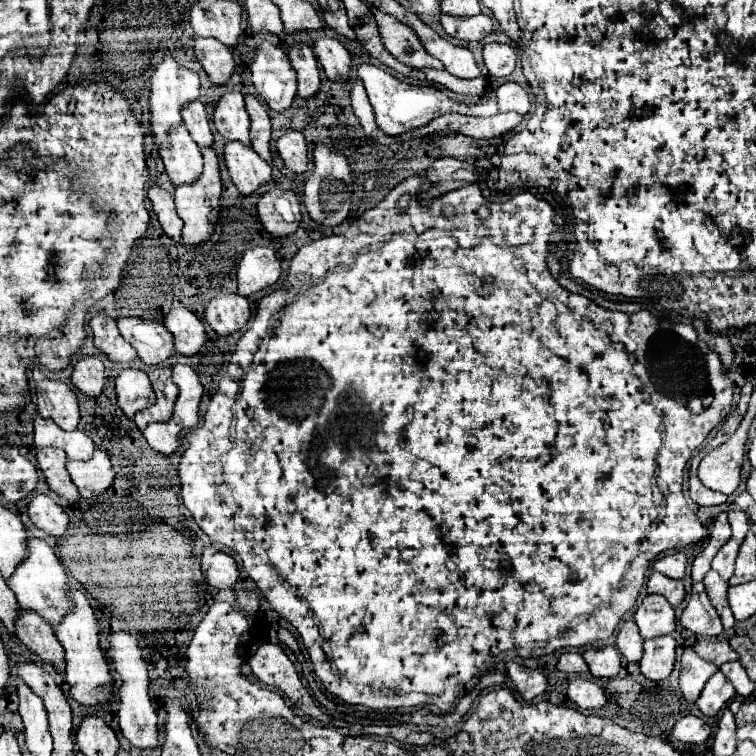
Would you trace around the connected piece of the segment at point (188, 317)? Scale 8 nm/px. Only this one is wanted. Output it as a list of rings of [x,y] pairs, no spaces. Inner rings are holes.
[[[185,307],[171,309],[163,317],[163,325],[167,327],[169,333],[173,333],[177,353],[195,355],[201,351],[201,347],[205,343],[205,327],[193,311],[189,311]]]

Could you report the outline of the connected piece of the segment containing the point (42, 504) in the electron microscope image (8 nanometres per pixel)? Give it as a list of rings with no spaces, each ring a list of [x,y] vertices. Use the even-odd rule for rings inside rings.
[[[33,493],[29,497],[29,519],[39,527],[43,529],[45,533],[49,535],[55,535],[55,537],[61,537],[65,535],[65,529],[69,525],[69,519],[65,515],[65,511],[49,497],[49,495],[43,495],[43,493]]]

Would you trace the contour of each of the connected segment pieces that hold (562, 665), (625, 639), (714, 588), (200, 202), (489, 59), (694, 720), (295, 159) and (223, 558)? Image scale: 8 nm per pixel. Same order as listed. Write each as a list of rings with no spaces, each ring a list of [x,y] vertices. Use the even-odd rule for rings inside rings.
[[[563,653],[557,661],[557,669],[565,671],[565,673],[585,673],[587,663],[583,661],[583,657],[579,653]]]
[[[633,619],[625,621],[625,625],[621,627],[621,631],[617,633],[617,643],[615,645],[617,645],[619,653],[627,661],[633,661],[633,663],[641,661],[641,655],[643,655],[643,649],[641,649],[643,639],[641,639],[639,629],[637,629],[637,625],[635,625]]]
[[[709,571],[703,579],[705,583],[705,591],[713,603],[713,607],[717,609],[721,621],[723,621],[723,627],[725,631],[729,631],[733,625],[735,625],[735,619],[733,619],[733,613],[729,609],[729,603],[727,603],[727,589],[729,585],[719,577],[717,571]]]
[[[203,147],[201,155],[205,159],[205,169],[203,173],[187,185],[179,185],[175,187],[175,205],[177,205],[177,213],[183,219],[185,227],[183,227],[183,243],[193,247],[199,245],[203,241],[207,241],[213,233],[213,225],[217,221],[219,215],[219,197],[221,197],[221,177],[219,177],[219,163],[217,163],[217,155],[213,149]]]
[[[493,41],[493,43],[485,43],[485,49],[483,49],[483,61],[485,61],[485,67],[487,71],[493,75],[493,77],[509,77],[515,69],[515,63],[517,63],[517,53],[515,53],[515,47],[507,45],[507,43],[499,43],[499,41]]]
[[[685,715],[673,727],[673,737],[683,743],[705,743],[709,735],[711,735],[709,725],[695,715]]]
[[[287,131],[283,137],[277,139],[277,151],[283,163],[293,171],[293,173],[303,173],[307,169],[307,145],[305,137],[301,131]]]
[[[207,547],[203,551],[203,555],[201,555],[201,571],[203,571],[205,581],[211,587],[217,587],[217,589],[231,587],[239,579],[235,559],[229,553],[217,551],[213,547]]]

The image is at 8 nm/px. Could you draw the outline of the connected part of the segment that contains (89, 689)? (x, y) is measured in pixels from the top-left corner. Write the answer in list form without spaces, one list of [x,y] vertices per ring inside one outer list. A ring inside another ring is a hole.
[[[69,587],[67,591],[73,601],[73,611],[69,611],[59,625],[55,625],[55,637],[65,649],[65,681],[71,685],[71,695],[75,701],[81,705],[105,705],[111,697],[111,687],[113,687],[113,677],[109,673],[107,657],[99,647],[99,627],[93,615],[93,609],[87,601],[87,597],[75,589]]]

